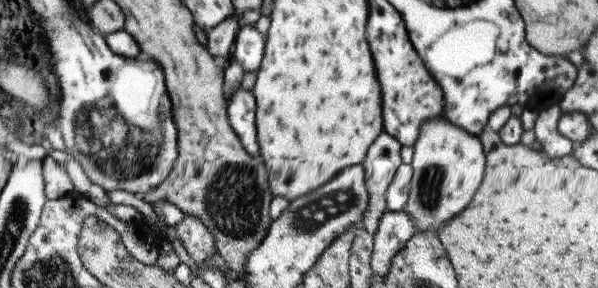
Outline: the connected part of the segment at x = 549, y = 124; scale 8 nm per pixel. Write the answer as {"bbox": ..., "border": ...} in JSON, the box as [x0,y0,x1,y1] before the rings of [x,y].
{"bbox":[531,104,575,158],"border":[[[558,104],[538,113],[537,119],[531,129],[534,140],[541,144],[540,150],[545,152],[547,158],[561,158],[569,155],[575,147],[575,143],[567,140],[557,132],[556,123],[563,112]]]}

